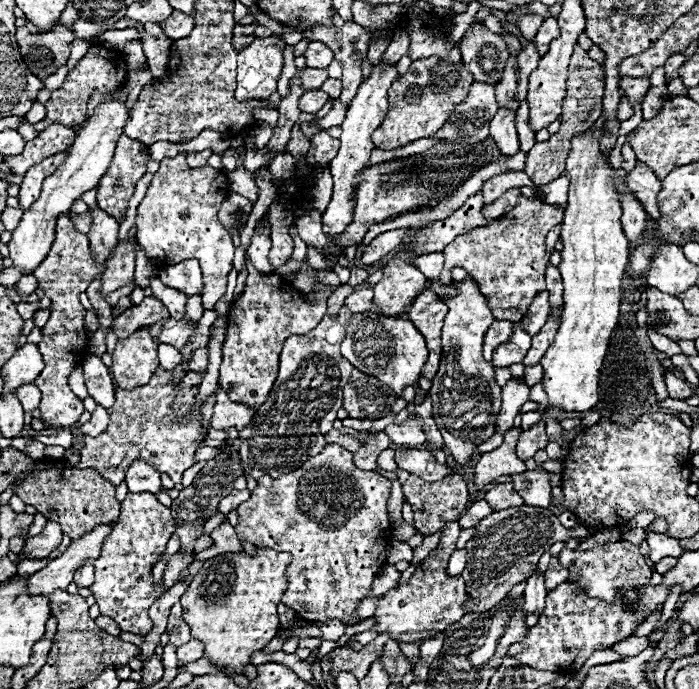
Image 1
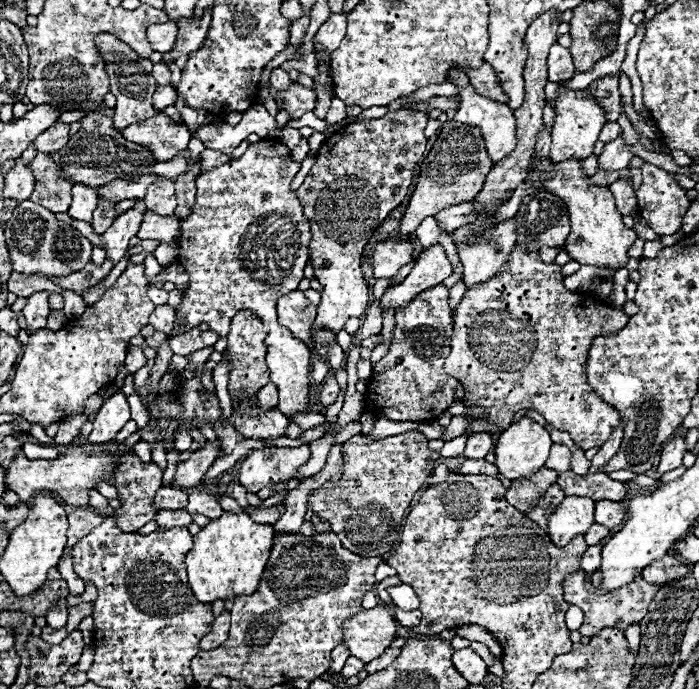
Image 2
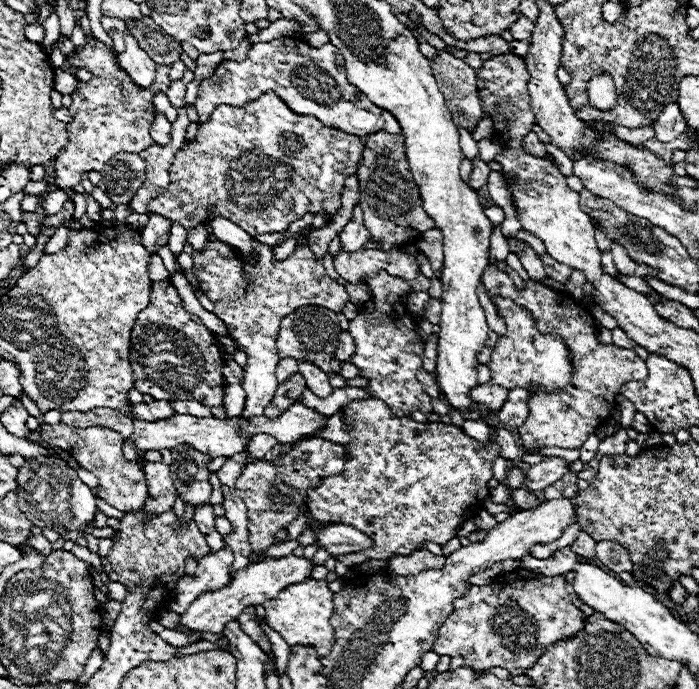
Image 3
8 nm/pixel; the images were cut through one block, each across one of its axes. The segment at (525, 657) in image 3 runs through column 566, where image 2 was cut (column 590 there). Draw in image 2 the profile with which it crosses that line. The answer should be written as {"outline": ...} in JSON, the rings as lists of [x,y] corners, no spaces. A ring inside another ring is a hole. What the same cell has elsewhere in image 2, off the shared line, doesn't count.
{"outline":[[[578,570],[574,574],[570,574],[564,580],[564,600],[568,604],[574,604],[578,608],[582,608],[584,612],[584,624],[580,628],[580,634],[586,638],[596,636],[602,628],[618,628],[618,630],[626,630],[630,624],[640,622],[644,618],[644,614],[648,612],[648,604],[652,602],[652,598],[656,596],[656,592],[660,590],[660,586],[648,584],[642,580],[642,576],[636,576],[632,584],[628,584],[626,588],[614,590],[612,594],[592,594],[586,584],[584,584],[584,572]]]}

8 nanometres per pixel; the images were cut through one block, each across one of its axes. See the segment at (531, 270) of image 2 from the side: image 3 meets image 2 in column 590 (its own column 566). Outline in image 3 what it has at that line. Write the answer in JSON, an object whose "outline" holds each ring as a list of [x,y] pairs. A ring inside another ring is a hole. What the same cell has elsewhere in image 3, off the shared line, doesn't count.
{"outline":[[[494,262],[488,264],[482,276],[484,288],[488,296],[510,298],[516,304],[528,308],[536,320],[536,328],[544,334],[562,336],[568,342],[574,362],[572,382],[560,394],[532,394],[528,400],[530,414],[526,422],[518,428],[520,444],[524,448],[540,448],[540,446],[558,446],[558,448],[580,448],[588,436],[610,418],[610,410],[616,408],[616,394],[622,384],[630,380],[644,380],[648,376],[646,362],[628,348],[618,348],[613,344],[602,344],[596,338],[596,320],[574,300],[566,300],[562,292],[550,290],[542,284],[528,280],[524,290],[516,290],[512,280],[494,268]]]}

